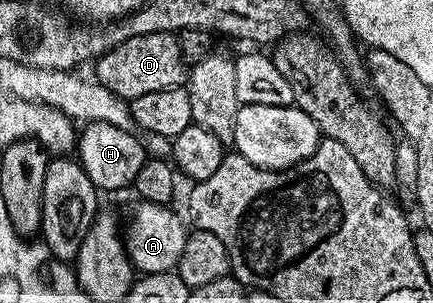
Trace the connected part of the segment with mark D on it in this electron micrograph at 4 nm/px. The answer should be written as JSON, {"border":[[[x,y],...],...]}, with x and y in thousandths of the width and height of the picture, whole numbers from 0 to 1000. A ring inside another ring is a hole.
{"border":[[[342,109],[319,122],[291,122],[291,135],[273,162],[231,178],[233,231],[219,244],[231,277],[282,327],[305,327],[321,314],[339,314],[346,300],[416,294],[434,271],[441,228],[411,135],[411,112]]]}

